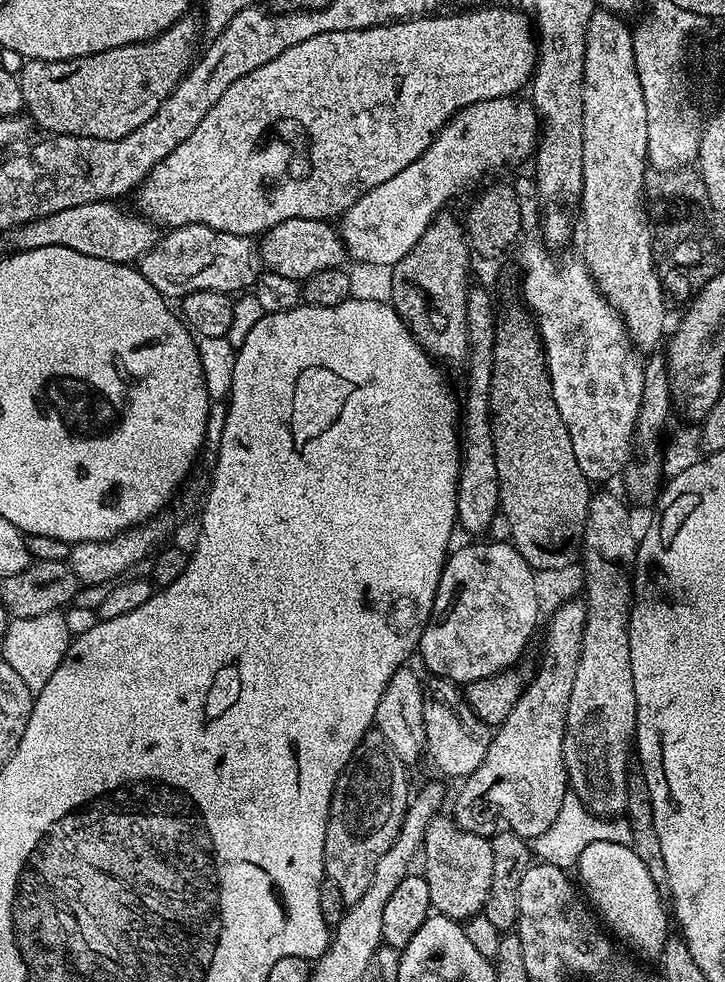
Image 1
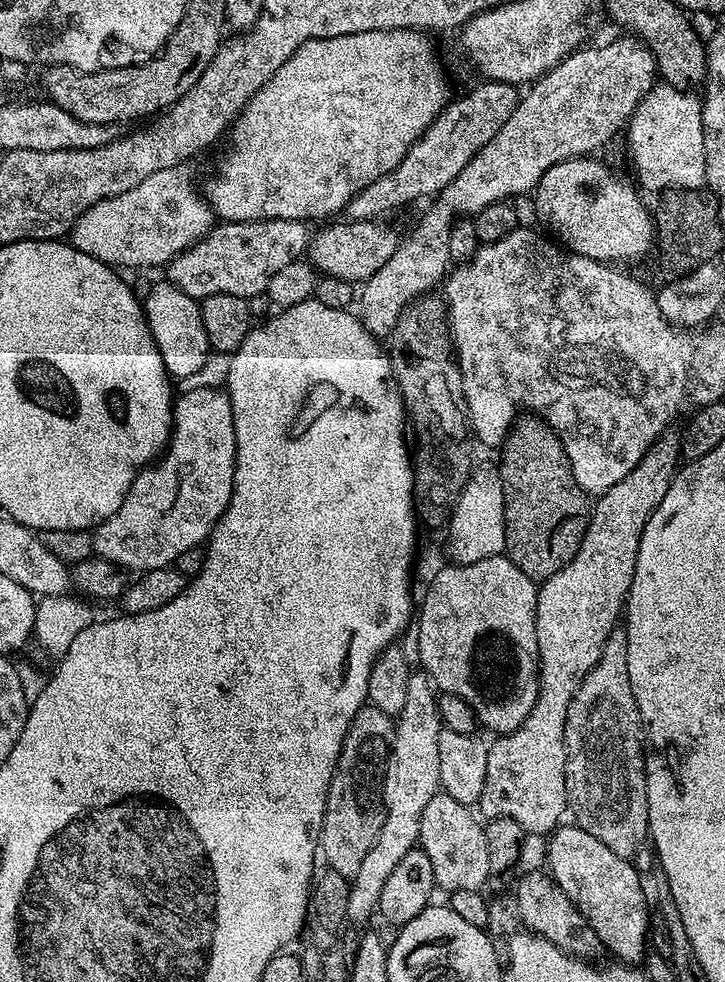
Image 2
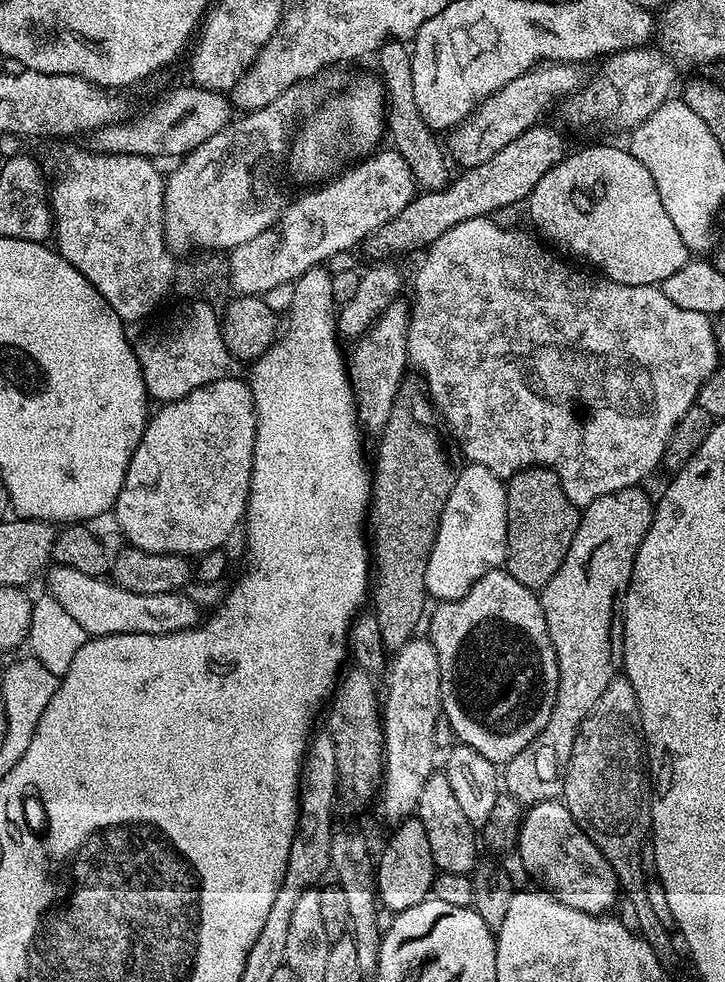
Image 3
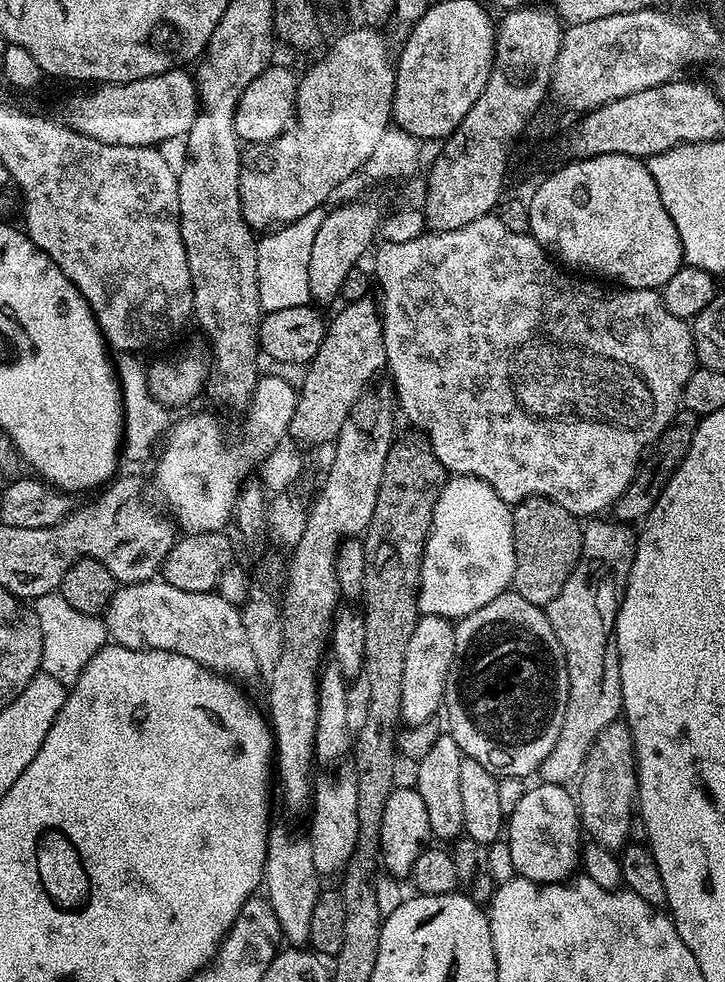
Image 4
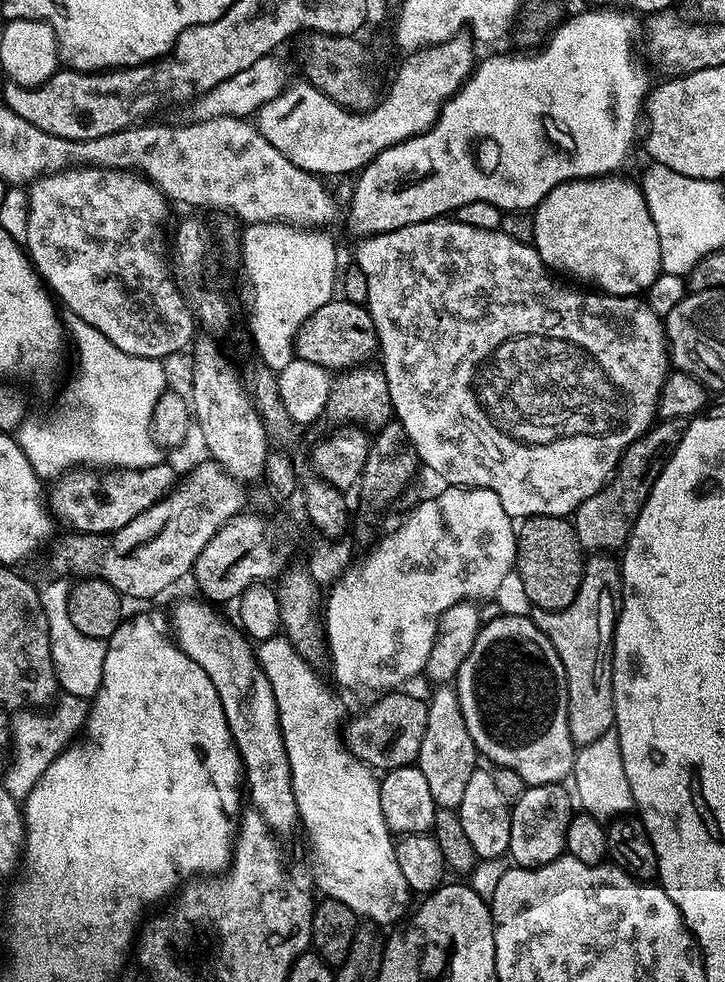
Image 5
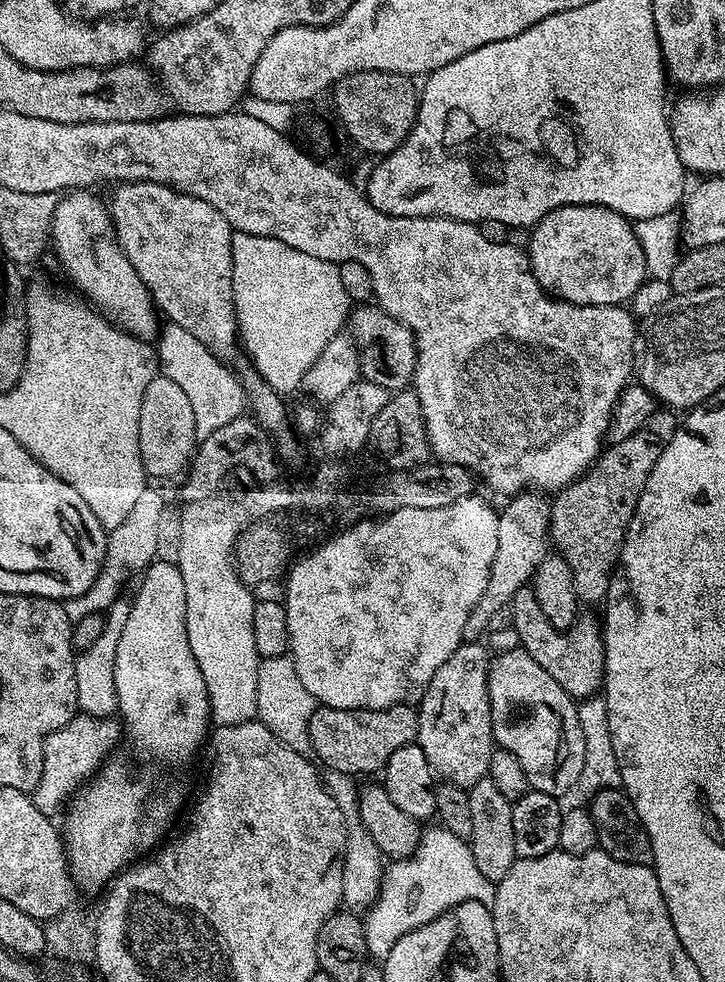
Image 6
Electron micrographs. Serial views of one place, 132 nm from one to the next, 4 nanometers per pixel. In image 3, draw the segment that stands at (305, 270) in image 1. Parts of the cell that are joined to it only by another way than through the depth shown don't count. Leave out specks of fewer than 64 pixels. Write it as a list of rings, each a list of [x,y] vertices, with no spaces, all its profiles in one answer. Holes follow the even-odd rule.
[[[537,126],[518,134],[510,146],[502,146],[494,158],[482,162],[482,166],[465,168],[444,189],[438,192],[421,191],[412,197],[410,203],[402,210],[402,214],[386,222],[367,240],[362,249],[373,261],[385,258],[396,258],[399,252],[412,252],[427,249],[446,230],[458,226],[458,222],[466,222],[479,216],[491,217],[492,212],[504,207],[519,205],[527,201],[528,196],[538,186],[542,174],[550,170],[558,162],[562,162],[570,145],[556,128]]]

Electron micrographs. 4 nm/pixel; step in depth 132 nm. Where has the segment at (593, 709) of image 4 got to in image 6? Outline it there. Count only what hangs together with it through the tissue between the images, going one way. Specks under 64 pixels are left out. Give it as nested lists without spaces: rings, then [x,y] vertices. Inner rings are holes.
[[[530,586],[518,589],[506,612],[512,615],[512,628],[520,639],[519,647],[530,654],[530,658],[534,658],[534,662],[538,662],[538,666],[542,666],[542,670],[562,686],[562,690],[574,698],[587,698],[603,689],[604,638],[602,624],[597,617],[595,620],[592,616],[581,615],[571,628],[560,632],[546,622],[546,614],[542,614],[538,598],[534,598],[534,590]]]

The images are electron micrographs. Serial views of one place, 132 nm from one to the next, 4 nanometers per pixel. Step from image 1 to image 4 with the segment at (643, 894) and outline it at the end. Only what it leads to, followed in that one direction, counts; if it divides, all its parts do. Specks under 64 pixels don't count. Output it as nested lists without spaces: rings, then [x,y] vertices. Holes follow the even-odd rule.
[[[543,782],[537,785],[537,788],[525,790],[522,802],[518,802],[507,817],[506,841],[515,875],[539,884],[558,884],[567,881],[581,863],[580,810],[565,785]]]

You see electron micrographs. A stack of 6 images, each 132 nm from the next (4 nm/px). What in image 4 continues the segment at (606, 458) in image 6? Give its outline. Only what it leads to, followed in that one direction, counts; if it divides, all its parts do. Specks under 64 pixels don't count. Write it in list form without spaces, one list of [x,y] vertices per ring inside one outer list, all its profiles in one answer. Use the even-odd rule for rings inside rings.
[[[681,410],[676,413],[675,418],[666,426],[666,430],[662,430],[662,434],[645,451],[630,486],[626,486],[626,490],[617,498],[614,505],[615,519],[632,526],[635,525],[635,520],[636,523],[643,522],[650,514],[650,510],[654,510],[654,502],[658,502],[666,482],[670,482],[670,478],[686,458],[690,442],[694,442],[697,423],[698,417],[692,412]]]

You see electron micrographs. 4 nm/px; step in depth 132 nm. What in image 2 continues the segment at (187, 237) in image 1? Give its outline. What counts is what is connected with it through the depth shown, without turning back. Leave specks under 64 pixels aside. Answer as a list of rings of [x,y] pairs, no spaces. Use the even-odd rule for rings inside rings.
[[[303,220],[221,223],[166,265],[167,279],[197,301],[214,294],[234,294],[245,298],[260,296],[266,292],[274,274],[307,253],[310,243],[308,227]]]

